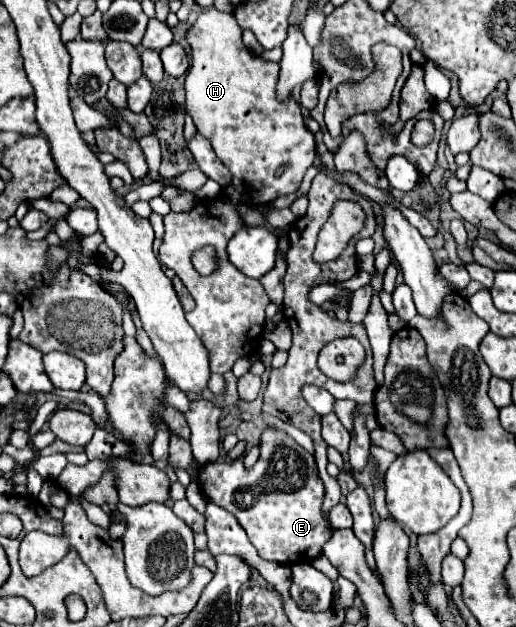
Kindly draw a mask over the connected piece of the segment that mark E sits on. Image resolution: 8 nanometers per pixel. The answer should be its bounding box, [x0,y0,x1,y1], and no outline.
[200,428,330,564]

